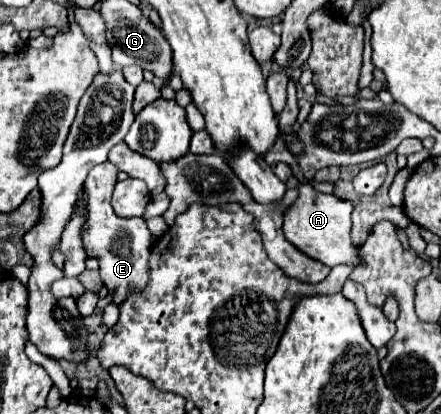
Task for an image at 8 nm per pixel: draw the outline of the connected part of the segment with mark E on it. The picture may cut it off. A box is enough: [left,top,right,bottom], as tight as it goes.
[82,161,150,305]

